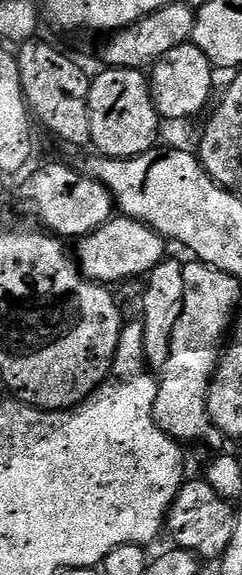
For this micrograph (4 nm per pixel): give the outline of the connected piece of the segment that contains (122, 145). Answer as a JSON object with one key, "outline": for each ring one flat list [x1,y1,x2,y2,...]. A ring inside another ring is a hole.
{"outline":[[103,69,99,78,95,77,90,83,88,96,88,124,90,125,90,140,99,155,108,158,135,158,144,152,155,149,158,138,158,109,150,95,150,79,140,70]]}

